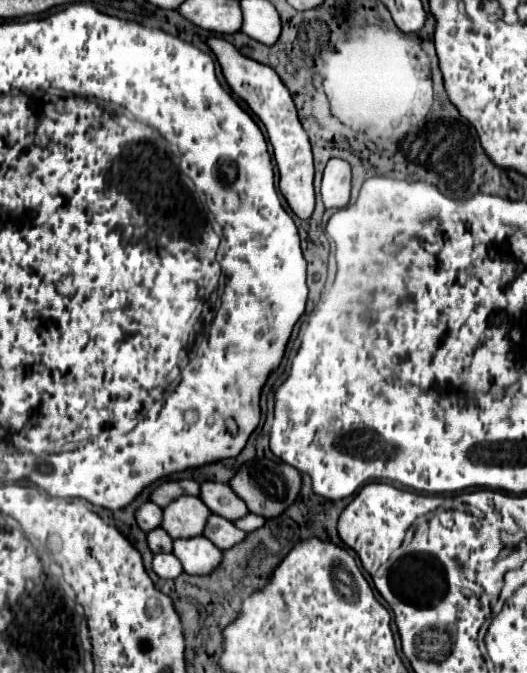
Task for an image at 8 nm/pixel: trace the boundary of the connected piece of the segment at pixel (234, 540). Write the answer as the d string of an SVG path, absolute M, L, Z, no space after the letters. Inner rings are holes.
M212 515L212 519L208 519L208 527L204 531L204 537L208 537L218 549L226 551L226 549L242 543L246 539L246 531L238 529L228 519L220 519L220 517Z

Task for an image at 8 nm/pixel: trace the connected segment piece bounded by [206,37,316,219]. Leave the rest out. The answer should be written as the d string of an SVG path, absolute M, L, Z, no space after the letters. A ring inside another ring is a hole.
M208 37L206 45L214 51L214 55L218 57L220 65L222 65L222 73L226 77L226 83L230 85L230 89L242 97L250 109L260 117L260 121L266 125L268 131L268 139L274 147L274 159L278 165L278 173L280 173L280 191L284 195L284 199L288 201L290 209L300 217L300 219L310 219L314 213L314 163L312 163L312 149L310 149L310 141L308 135L304 131L304 127L298 121L298 113L294 107L294 101L290 97L290 91L286 85L282 85L278 73L268 67L268 65L260 65L254 59L244 57L232 43L228 43L226 39L220 37Z

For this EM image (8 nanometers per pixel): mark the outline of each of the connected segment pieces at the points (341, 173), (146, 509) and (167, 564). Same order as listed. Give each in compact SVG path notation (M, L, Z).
M330 159L324 169L324 179L320 189L324 205L328 209L346 207L350 201L350 185L352 185L350 163L346 163L344 159Z
M148 501L136 511L136 521L138 521L138 527L146 533L152 529L158 529L162 525L162 509L156 507L152 501Z
M164 553L154 555L152 565L154 565L154 573L158 577L162 577L162 579L176 579L184 571L182 563L172 553L168 553L168 555L164 555Z

